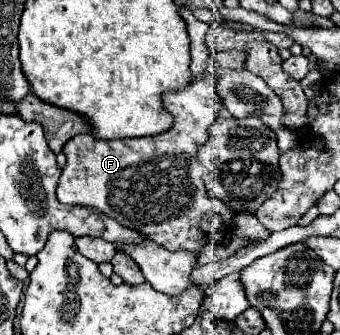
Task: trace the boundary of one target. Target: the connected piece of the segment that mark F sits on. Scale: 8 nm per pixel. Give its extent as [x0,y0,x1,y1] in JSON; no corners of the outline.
[56,53,244,257]

